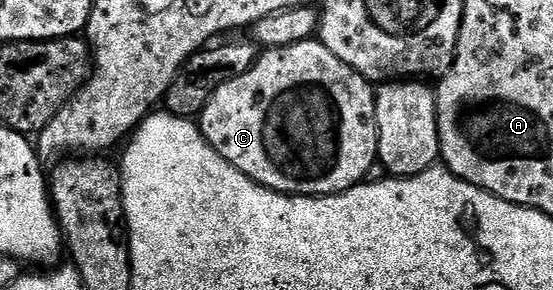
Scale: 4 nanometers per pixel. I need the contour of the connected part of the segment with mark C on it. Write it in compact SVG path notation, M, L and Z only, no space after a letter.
M318 39L298 41L292 45L280 45L260 52L259 60L245 75L237 75L224 85L218 85L197 114L197 124L205 139L237 171L249 175L249 179L266 189L276 189L279 193L290 193L301 197L328 197L330 193L343 193L363 181L363 176L372 167L379 156L379 132L375 118L375 89L372 82L361 76L353 67L349 67L329 47L325 47Z

